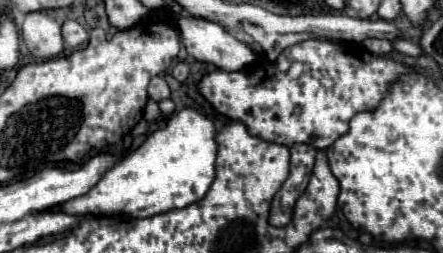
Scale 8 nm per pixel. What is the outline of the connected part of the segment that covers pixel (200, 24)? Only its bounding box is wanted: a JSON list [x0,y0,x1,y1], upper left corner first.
[176,16,258,72]

